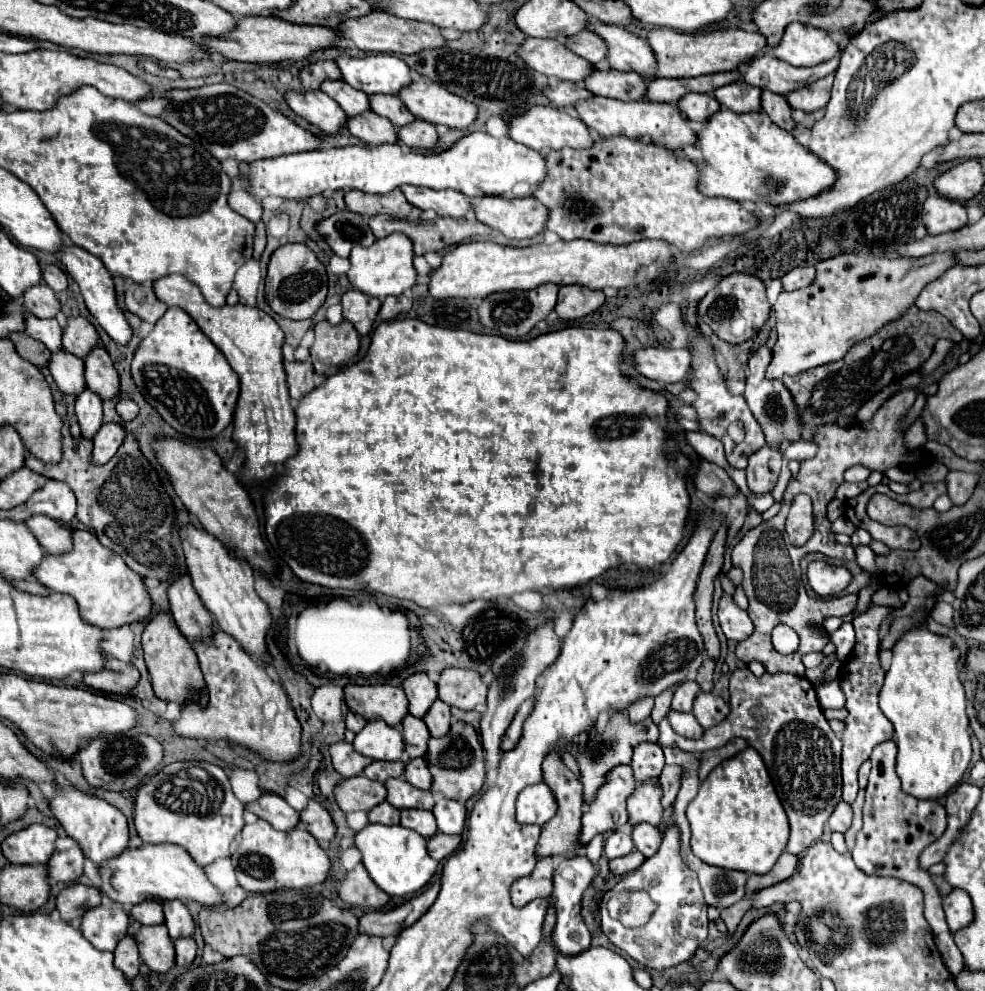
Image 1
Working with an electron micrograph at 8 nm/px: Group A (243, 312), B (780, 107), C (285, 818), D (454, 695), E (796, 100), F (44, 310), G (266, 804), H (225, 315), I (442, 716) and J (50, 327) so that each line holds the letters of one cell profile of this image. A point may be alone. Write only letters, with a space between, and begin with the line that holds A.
A H
B
C G
D
E
F
I
J

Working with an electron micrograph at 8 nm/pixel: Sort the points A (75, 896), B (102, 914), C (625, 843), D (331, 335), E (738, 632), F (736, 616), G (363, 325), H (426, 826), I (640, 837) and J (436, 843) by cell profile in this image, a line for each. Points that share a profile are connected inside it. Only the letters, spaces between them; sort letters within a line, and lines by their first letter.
A
B
C
D
E F
G
H
I
J

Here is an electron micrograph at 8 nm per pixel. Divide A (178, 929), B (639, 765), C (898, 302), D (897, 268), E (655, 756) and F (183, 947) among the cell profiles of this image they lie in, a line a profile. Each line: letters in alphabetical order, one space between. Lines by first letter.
A
B E
C D
F

